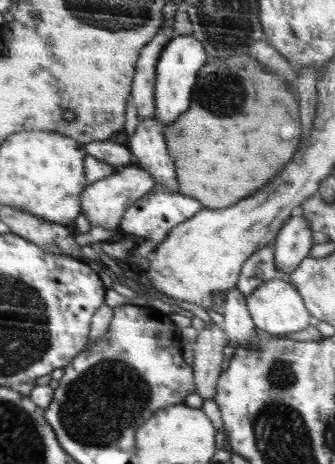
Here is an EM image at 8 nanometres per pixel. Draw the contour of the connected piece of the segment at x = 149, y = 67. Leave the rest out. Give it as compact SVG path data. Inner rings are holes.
M173 26L165 27L151 39L145 47L138 63L138 74L134 79L134 91L131 101L137 107L139 122L155 115L154 87L157 73L157 61L165 49L166 43L173 39Z

